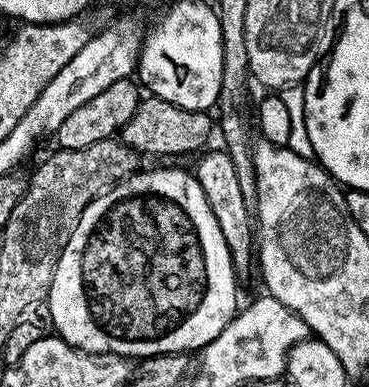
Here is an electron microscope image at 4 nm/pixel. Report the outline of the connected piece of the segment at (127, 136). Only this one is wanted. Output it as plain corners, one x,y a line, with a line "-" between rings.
148,95
141,100
138,111
130,115
130,123
124,125
122,141
144,155
153,153
156,157
178,157
182,153
199,154
212,133
214,137
214,117
211,112
188,111
186,107
178,107
166,99

